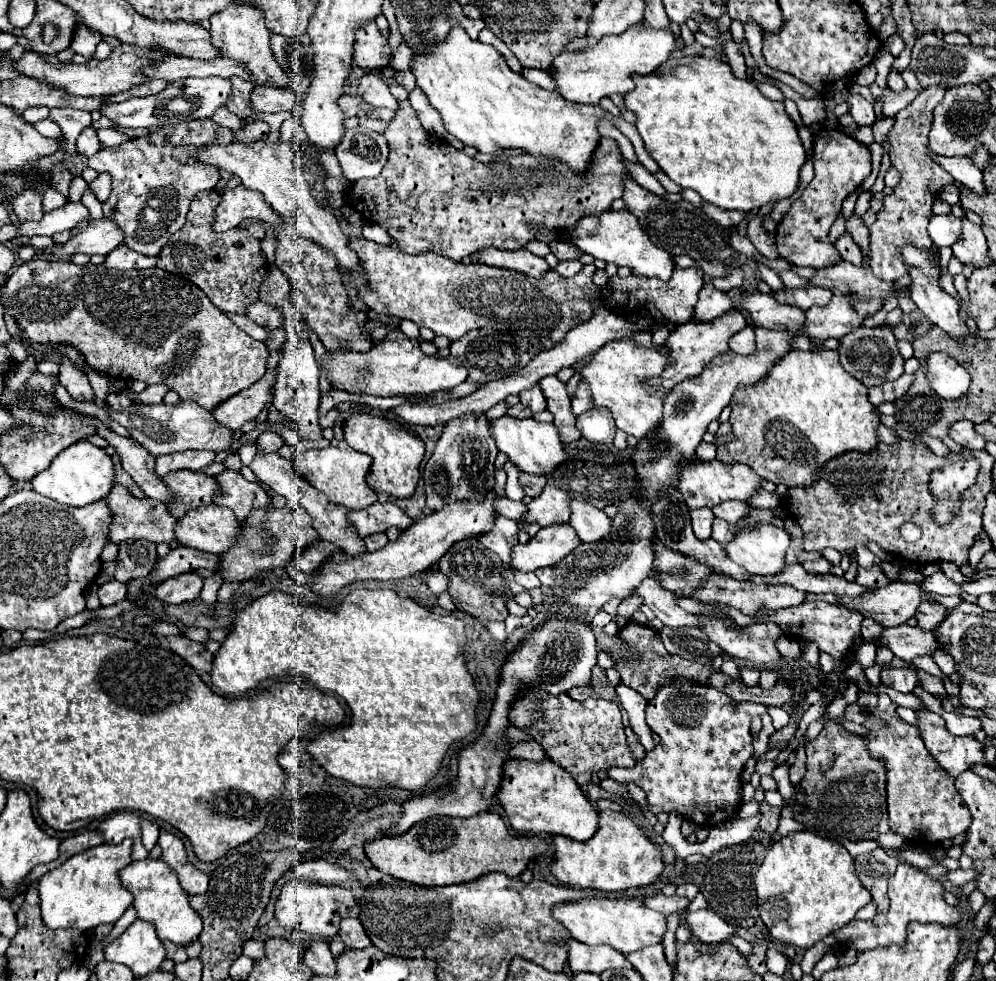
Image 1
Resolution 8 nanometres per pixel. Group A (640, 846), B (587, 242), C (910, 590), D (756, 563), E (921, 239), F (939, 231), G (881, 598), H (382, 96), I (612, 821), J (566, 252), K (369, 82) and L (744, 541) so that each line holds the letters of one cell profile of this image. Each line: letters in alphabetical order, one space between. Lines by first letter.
A I
B
C G
D L
E
F
H K
J

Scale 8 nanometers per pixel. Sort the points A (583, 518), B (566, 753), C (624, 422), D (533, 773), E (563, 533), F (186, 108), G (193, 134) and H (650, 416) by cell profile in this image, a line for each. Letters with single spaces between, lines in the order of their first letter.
A
B
C H
D
E
F
G

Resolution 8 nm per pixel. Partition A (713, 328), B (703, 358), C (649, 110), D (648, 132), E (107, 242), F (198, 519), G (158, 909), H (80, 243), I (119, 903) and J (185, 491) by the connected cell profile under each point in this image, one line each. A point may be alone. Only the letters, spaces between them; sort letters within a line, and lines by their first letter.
A B
C D
E H
F
G
I
J

